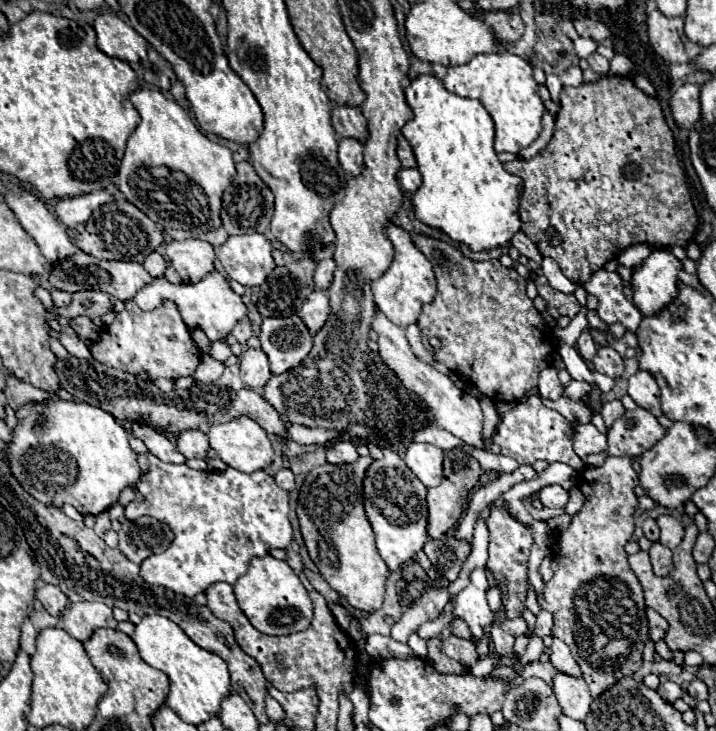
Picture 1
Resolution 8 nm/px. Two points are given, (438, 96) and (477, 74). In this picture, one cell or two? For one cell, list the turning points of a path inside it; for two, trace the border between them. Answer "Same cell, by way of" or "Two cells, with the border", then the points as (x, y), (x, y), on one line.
Two cells, with the border (442, 76), (444, 86), (450, 92), (454, 92), (454, 94), (464, 98), (479, 100), (490, 113), (495, 124), (494, 150), (497, 153)

